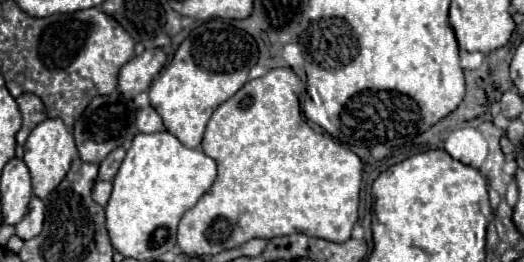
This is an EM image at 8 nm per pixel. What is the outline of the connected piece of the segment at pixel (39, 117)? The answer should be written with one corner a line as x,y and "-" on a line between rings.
21,94
17,98
17,104
19,104
21,114
23,114
23,126
21,126
19,134
17,134
17,144
23,146
25,140
27,140
27,136
31,134
31,130
39,122
43,122
47,118
47,112
45,112
45,106
43,106
41,98
35,96
35,94

